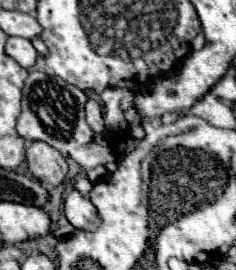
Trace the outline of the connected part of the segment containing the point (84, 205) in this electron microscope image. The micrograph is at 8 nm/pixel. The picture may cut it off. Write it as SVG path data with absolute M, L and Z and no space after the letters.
M71 191L65 199L65 215L75 229L95 229L101 219L93 203L79 191Z

